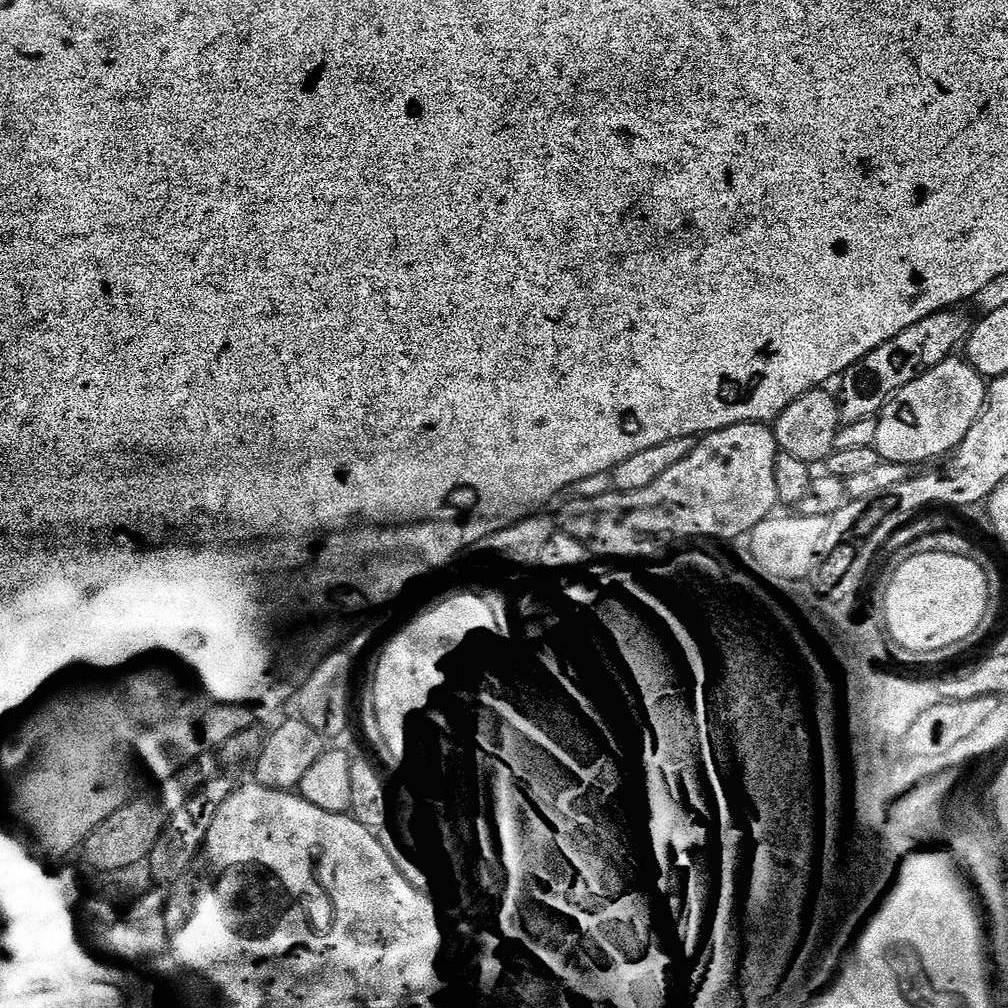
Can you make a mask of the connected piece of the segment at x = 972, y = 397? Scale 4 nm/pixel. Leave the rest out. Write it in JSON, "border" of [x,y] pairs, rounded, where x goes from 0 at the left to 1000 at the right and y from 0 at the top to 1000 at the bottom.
{"border":[[[941,355],[921,369],[908,373],[899,383],[895,383],[882,393],[881,400],[871,410],[871,435],[868,444],[873,447],[874,456],[883,456],[888,460],[907,462],[915,456],[925,456],[928,452],[939,453],[947,448],[949,442],[958,435],[962,423],[971,415],[978,404],[980,381],[959,356]]]}

